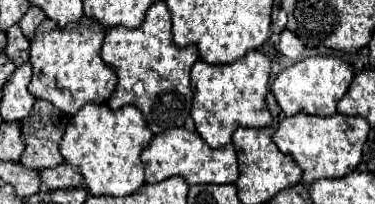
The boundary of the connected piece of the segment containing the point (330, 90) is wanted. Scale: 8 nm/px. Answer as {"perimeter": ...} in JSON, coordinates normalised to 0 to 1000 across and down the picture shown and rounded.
{"perimeter":[[[816,279],[811,299],[757,338],[725,407],[725,456],[757,544],[757,564],[827,554],[827,564],[891,564],[896,505],[917,475],[933,397],[944,377],[944,328],[912,279]]]}

